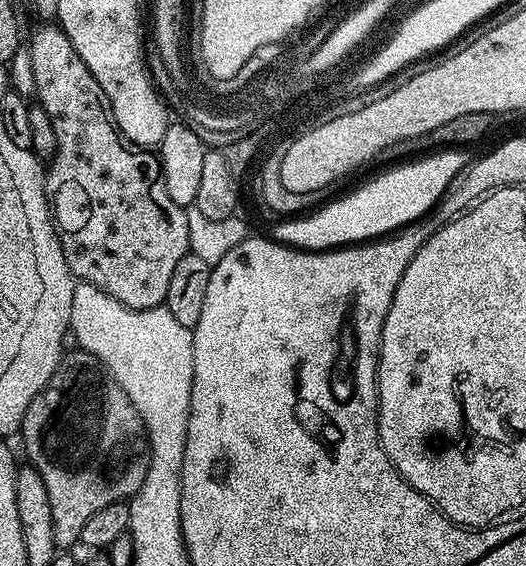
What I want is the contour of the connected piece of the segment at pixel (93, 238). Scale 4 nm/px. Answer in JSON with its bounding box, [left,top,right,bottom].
[28,25,191,310]

